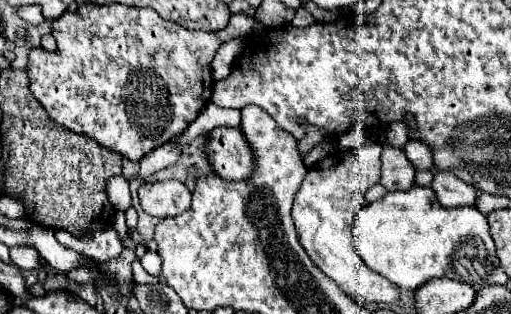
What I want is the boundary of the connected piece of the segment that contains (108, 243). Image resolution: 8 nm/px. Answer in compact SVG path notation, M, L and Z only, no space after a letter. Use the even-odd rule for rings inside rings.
M115 228L93 232L93 234L83 236L83 238L77 238L65 230L55 230L55 238L59 244L73 248L75 252L85 254L97 262L111 262L111 260L119 258L123 248L125 248L125 244L121 242Z

